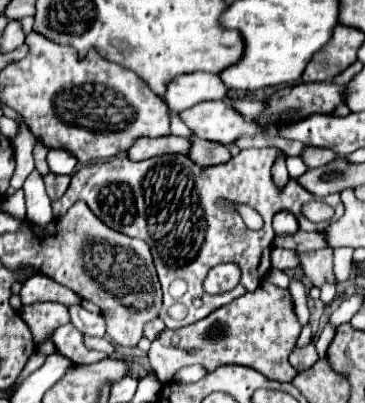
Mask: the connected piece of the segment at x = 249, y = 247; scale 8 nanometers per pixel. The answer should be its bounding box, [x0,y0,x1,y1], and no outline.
[53,147,345,329]

